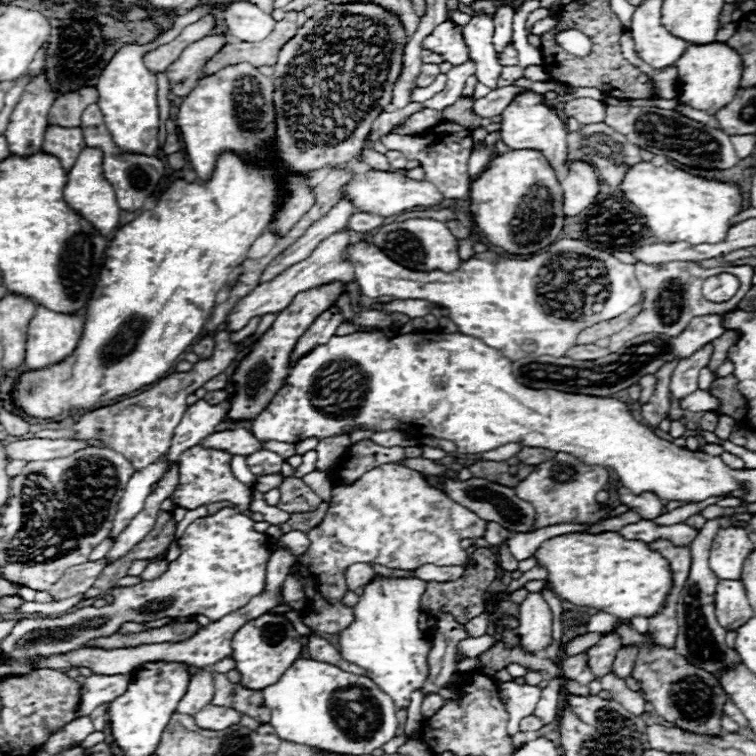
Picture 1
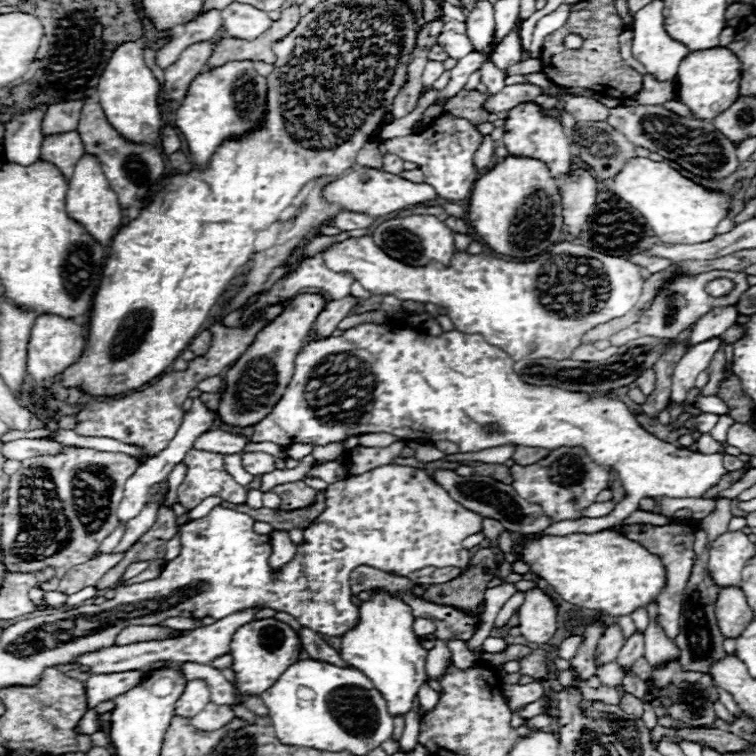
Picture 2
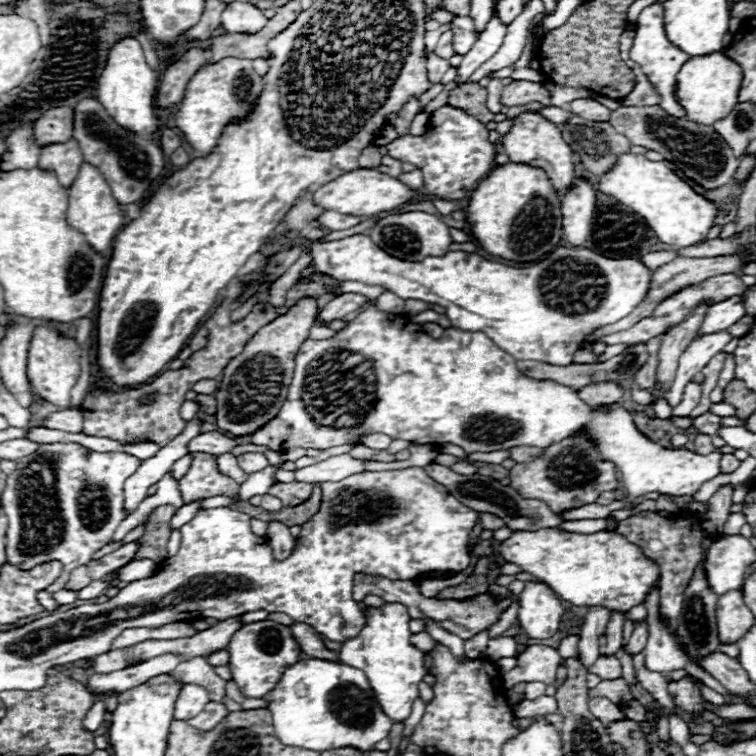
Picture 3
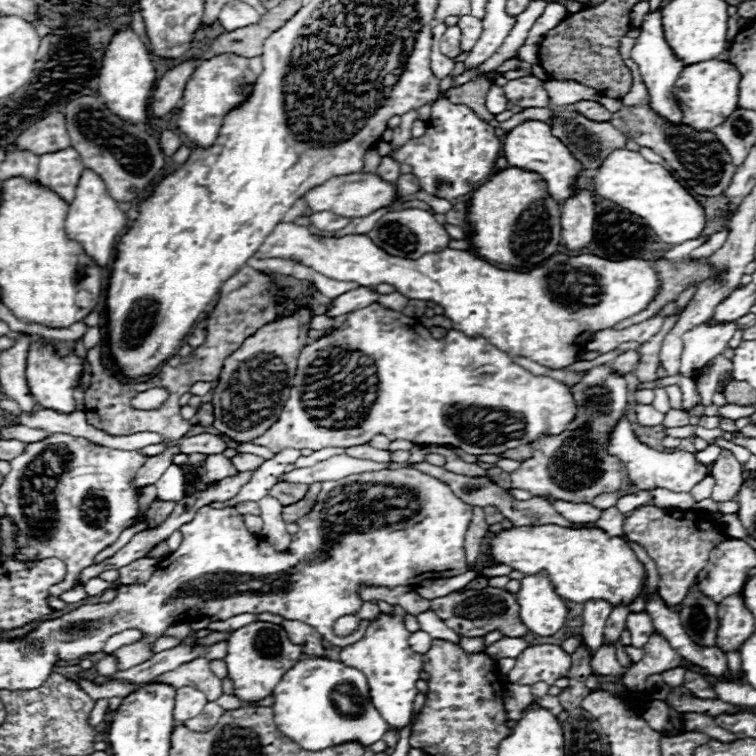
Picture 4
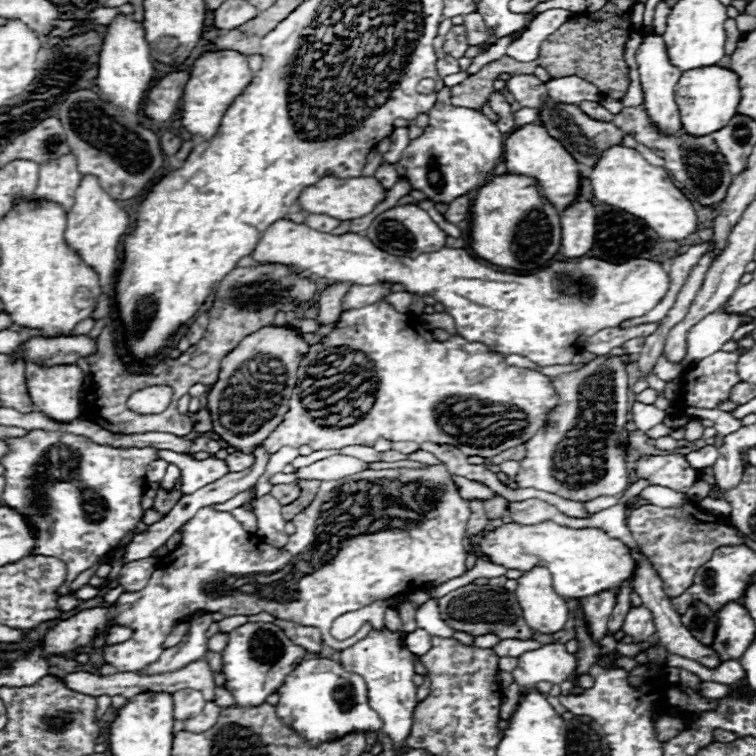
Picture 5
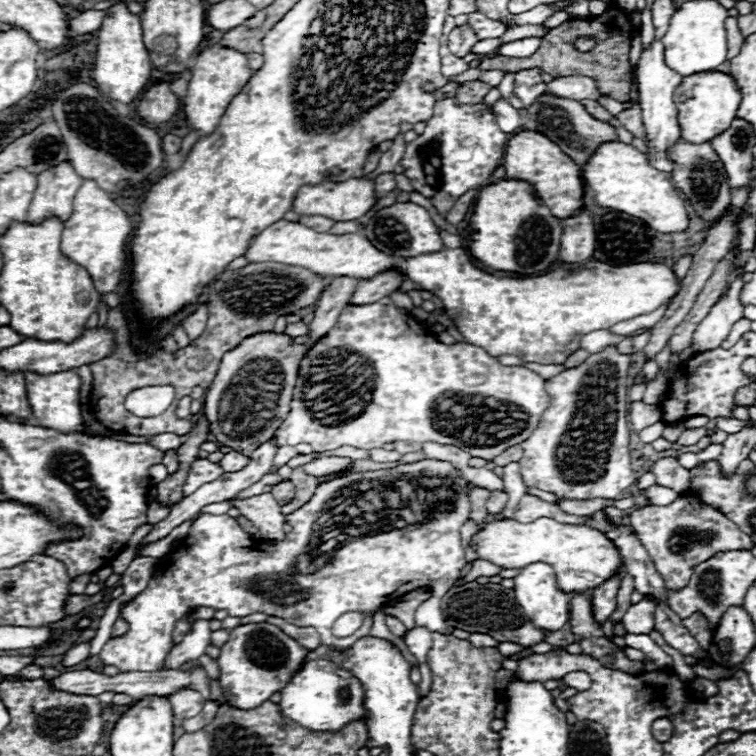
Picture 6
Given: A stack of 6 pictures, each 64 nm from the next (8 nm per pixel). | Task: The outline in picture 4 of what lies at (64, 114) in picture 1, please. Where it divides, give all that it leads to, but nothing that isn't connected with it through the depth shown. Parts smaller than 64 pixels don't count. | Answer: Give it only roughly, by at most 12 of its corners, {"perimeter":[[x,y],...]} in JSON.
{"perimeter":[[52,112],[18,136],[38,156],[70,146],[66,118]]}

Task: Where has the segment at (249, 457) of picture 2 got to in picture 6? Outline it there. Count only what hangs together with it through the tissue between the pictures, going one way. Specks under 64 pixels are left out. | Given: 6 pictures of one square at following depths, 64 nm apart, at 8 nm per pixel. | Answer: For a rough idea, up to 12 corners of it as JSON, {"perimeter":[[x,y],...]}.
{"perimeter":[[228,452],[220,460],[224,472],[238,472],[250,462],[240,452]]}

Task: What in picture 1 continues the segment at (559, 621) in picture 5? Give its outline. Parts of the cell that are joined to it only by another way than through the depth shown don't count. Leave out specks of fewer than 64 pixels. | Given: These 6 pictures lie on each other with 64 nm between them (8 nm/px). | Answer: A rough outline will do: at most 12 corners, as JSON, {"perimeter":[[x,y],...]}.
{"perimeter":[[540,592],[520,604],[524,652],[550,646],[552,610]]}

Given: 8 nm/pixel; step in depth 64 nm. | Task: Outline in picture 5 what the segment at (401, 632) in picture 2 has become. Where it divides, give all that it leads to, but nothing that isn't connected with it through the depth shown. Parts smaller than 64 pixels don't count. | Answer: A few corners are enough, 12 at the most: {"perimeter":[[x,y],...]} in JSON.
{"perimeter":[[370,630],[340,652],[368,686],[382,736],[406,746],[416,708],[406,632]]}

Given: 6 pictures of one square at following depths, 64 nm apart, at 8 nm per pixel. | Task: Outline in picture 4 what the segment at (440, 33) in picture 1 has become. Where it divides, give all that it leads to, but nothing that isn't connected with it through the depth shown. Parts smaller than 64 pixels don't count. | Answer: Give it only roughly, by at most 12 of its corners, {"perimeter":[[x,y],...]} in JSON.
{"perimeter":[[468,14],[456,26],[462,30],[462,52],[478,42],[482,20]]}

